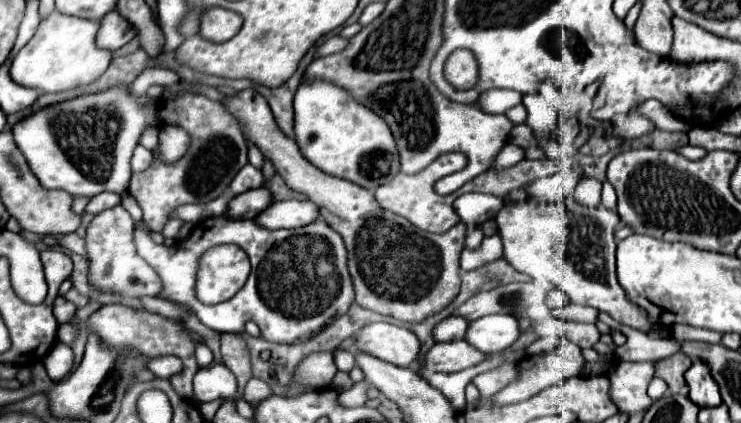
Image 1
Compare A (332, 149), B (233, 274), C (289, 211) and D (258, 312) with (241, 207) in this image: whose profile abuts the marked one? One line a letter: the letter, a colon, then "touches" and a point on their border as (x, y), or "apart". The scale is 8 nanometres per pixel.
A: apart
B: apart
C: touches (264, 209)
D: touches (238, 219)

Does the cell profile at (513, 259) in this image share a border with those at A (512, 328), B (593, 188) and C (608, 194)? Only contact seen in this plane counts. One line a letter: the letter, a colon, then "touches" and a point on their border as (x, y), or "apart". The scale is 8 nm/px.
A: apart
B: touches (588, 205)
C: touches (607, 207)

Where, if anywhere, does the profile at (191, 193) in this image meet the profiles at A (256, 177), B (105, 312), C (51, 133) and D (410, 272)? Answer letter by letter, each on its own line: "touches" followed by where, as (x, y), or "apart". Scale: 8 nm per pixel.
A: touches (235, 176)
B: apart
C: touches (159, 112)
D: touches (236, 120)

